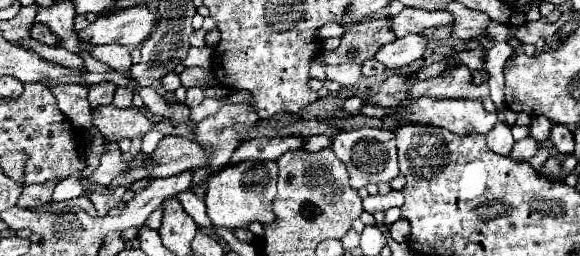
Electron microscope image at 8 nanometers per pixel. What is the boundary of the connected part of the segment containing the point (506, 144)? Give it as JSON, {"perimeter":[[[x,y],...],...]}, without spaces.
{"perimeter":[[[497,122],[495,128],[485,138],[487,138],[487,146],[501,156],[509,156],[509,150],[515,142],[511,136],[511,128],[505,122]]]}

